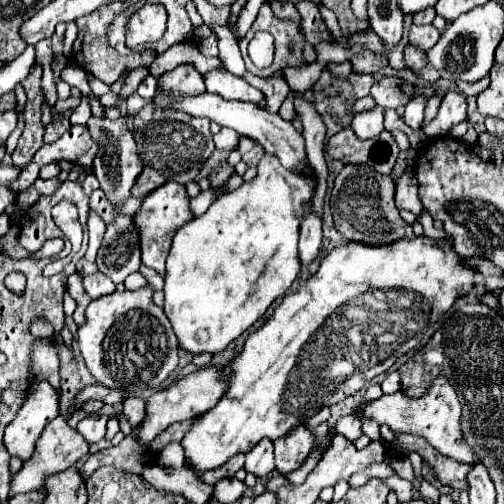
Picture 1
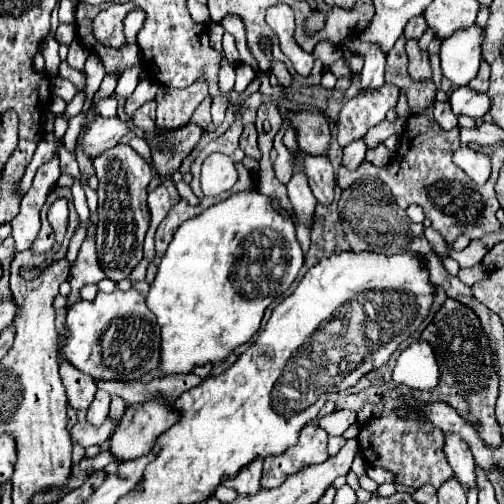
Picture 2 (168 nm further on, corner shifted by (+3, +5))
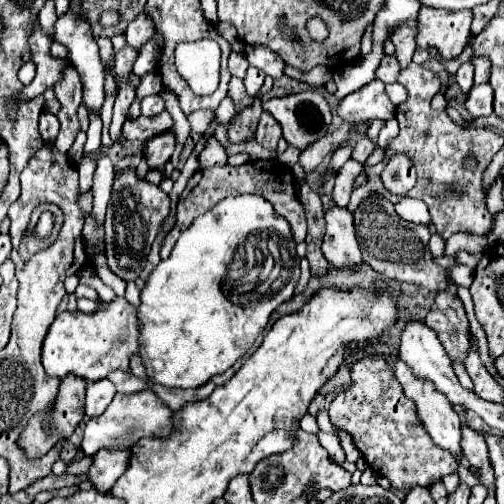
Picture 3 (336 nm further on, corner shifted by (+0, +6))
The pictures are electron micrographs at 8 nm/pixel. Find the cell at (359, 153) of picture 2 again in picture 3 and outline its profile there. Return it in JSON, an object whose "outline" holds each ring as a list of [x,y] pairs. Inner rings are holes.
{"outline":[[[352,158],[338,170],[336,186],[334,186],[334,192],[332,192],[332,198],[338,206],[348,206],[354,182],[360,176],[362,170],[364,170],[364,164],[358,162],[358,160],[352,160]]]}

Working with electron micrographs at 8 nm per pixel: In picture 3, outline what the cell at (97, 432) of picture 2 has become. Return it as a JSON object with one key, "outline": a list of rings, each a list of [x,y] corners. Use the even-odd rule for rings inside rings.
{"outline":[[[142,390],[134,394],[116,394],[108,410],[96,418],[90,418],[84,428],[82,450],[84,454],[96,454],[100,448],[128,448],[146,436],[168,436],[172,428],[172,410],[156,398],[152,390]]]}

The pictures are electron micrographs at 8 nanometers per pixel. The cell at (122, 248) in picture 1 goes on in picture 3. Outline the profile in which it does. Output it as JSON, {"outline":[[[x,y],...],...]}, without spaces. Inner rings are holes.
{"outline":[[[134,166],[118,170],[104,222],[104,244],[106,244],[104,252],[108,266],[116,276],[120,276],[126,282],[138,278],[150,254],[150,246],[156,238],[156,232],[164,222],[164,218],[168,216],[168,212],[170,212],[170,198],[160,186],[150,184],[146,178],[138,178]]]}

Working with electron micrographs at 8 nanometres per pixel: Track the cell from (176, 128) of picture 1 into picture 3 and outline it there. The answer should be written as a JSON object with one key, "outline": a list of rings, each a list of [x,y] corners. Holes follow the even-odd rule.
{"outline":[[[146,96],[142,100],[142,114],[144,116],[155,116],[165,109],[161,96]]]}

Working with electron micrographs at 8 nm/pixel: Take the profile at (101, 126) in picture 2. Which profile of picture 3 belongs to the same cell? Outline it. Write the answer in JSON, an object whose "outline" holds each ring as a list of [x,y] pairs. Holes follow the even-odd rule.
{"outline":[[[164,110],[162,114],[158,116],[152,116],[152,118],[146,118],[146,116],[138,116],[134,120],[126,120],[124,126],[122,126],[122,136],[128,140],[128,142],[146,142],[150,140],[152,136],[156,134],[162,134],[166,130],[170,130],[174,126],[170,114]]]}

